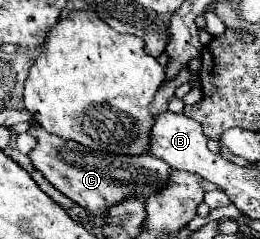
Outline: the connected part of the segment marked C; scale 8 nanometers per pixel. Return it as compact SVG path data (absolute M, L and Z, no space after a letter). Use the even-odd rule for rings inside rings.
M30 121L34 127L30 135L38 137L36 149L28 155L32 159L32 165L66 197L76 201L80 207L90 211L92 215L104 215L110 205L120 203L120 199L128 195L142 195L150 197L152 193L160 191L164 181L168 179L170 167L154 157L152 153L142 155L110 155L104 151L90 151L84 145L78 145L74 141L66 141L62 137L56 137L48 133L46 129L40 129L36 121Z

